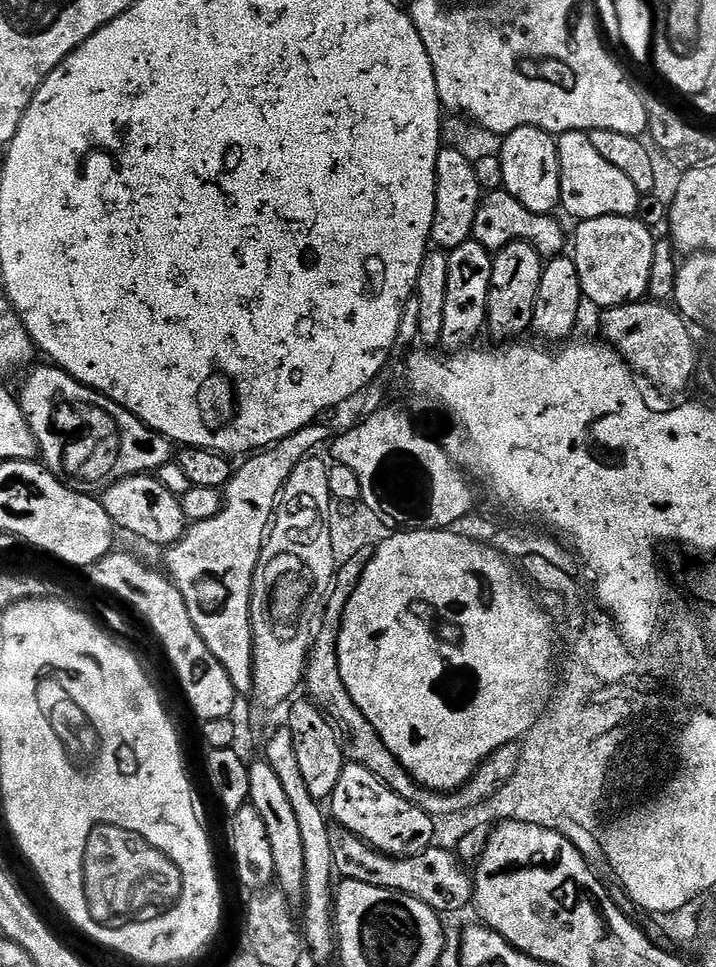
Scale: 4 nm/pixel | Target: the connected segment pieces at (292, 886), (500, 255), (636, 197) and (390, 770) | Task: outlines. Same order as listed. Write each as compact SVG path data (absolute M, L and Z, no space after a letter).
M257 758L256 761L253 759L248 773L250 774L250 804L262 816L262 822L266 824L271 853L274 854L275 887L284 895L289 905L303 905L306 857L302 850L302 834L298 827L298 817L294 814L293 807L290 806L286 789L283 788L278 774L274 774L274 766L270 766L263 758Z
M513 240L493 255L486 325L489 333L492 331L496 336L520 336L532 328L544 266L545 261L539 250L532 244L525 244L523 240Z
M561 132L556 141L558 158L560 159L560 208L573 216L573 221L593 220L603 216L636 216L639 210L641 193L636 191L634 182L622 174L622 170L610 166L598 150L594 150L594 142L590 142L586 132Z
M320 644L315 645L308 652L308 664L304 667L303 678L306 688L308 684L309 693L307 692L307 695L312 703L326 709L326 715L332 721L336 735L340 737L340 749L344 752L345 761L358 766L366 766L366 770L370 770L370 774L374 774L374 778L378 778L386 787L394 790L394 794L406 798L406 802L418 806L433 818L470 811L480 805L487 805L518 770L520 745L519 743L507 744L494 750L494 754L487 756L480 764L480 769L455 792L431 792L428 788L423 788L401 766L398 758L394 758L394 754L390 754L390 750L386 750L382 738L378 738L378 730L374 730L374 726L370 726L366 714L362 714L362 710L358 710L354 698L350 698L350 690L346 690L346 682L342 682L339 653L333 649L324 652L321 646Z

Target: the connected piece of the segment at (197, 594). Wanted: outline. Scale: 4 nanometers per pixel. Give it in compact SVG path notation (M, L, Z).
M313 422L307 424L302 430L298 430L294 434L290 434L290 438L282 438L277 444L271 448L257 451L255 454L249 455L243 461L244 465L237 467L232 473L231 480L228 481L222 492L222 507L218 514L214 514L214 518L206 518L206 522L198 522L191 526L185 527L183 536L174 544L167 545L164 556L163 567L166 569L166 575L169 580L175 584L176 589L182 594L182 598L186 602L186 610L190 610L190 622L194 622L194 630L198 630L198 634L202 638L202 642L206 642L206 646L210 650L210 654L214 654L214 658L218 658L218 662L222 662L222 666L226 670L226 674L230 674L230 682L236 687L237 693L246 694L252 692L252 659L254 658L254 642L252 641L252 579L256 573L256 567L260 561L260 551L264 545L264 537L267 536L269 527L274 519L274 513L281 492L284 491L284 483L290 478L290 474L294 470L294 466L298 466L304 460L309 459L313 455L312 452L319 444L327 445L333 439L334 432L327 423Z

